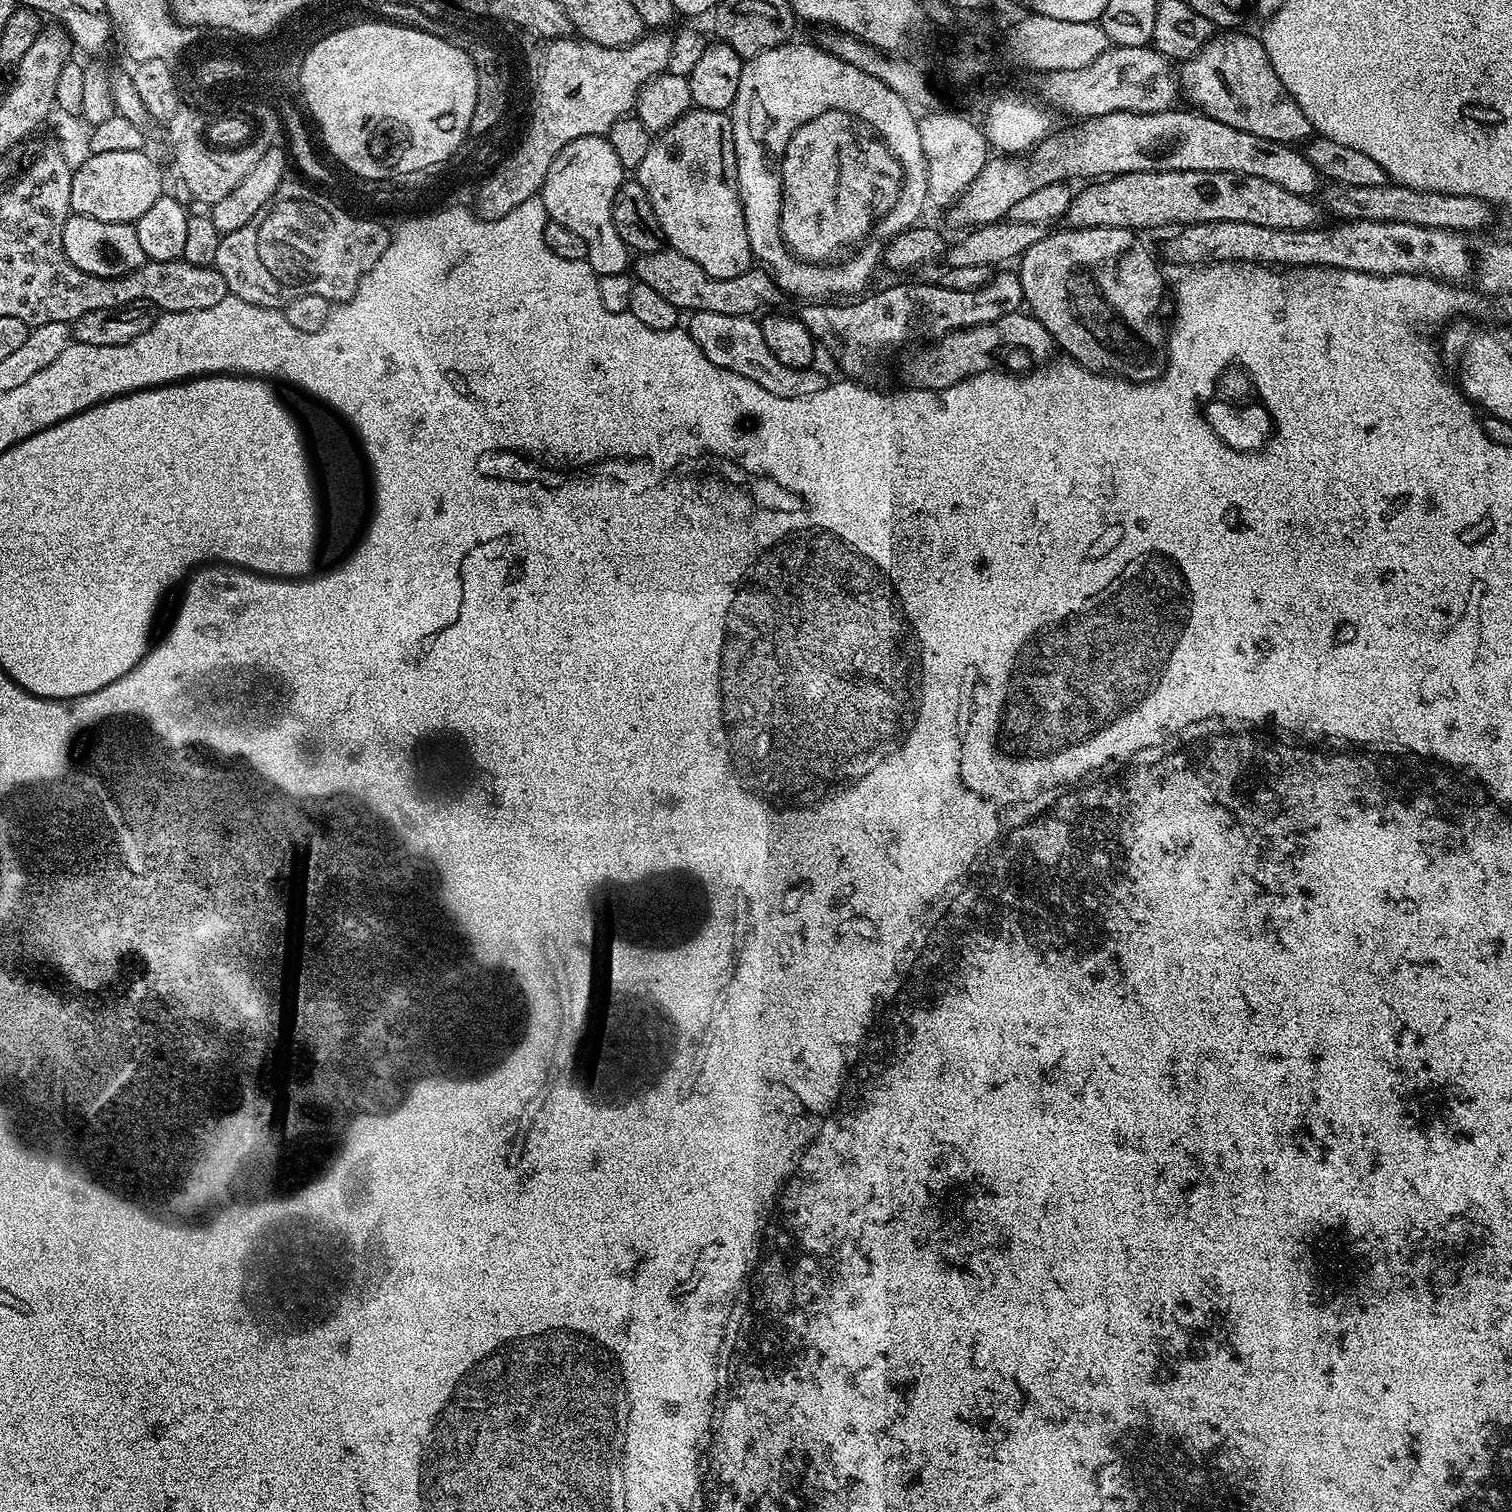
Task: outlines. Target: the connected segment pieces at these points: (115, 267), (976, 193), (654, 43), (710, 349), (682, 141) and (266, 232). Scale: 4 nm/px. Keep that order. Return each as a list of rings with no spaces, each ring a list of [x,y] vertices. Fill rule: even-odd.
[[[72,214],[65,219],[64,229],[60,237],[62,238],[64,253],[69,262],[74,266],[78,266],[78,270],[82,270],[86,274],[94,274],[98,278],[118,278],[119,276],[125,276],[134,270],[138,270],[146,263],[144,251],[141,244],[138,243],[138,234],[132,224],[98,222],[98,218]]]
[[[1169,110],[1167,112],[1111,112],[1105,116],[1093,116],[1085,119],[1077,128],[1072,128],[1069,132],[1057,131],[1055,134],[1049,134],[1046,139],[1041,140],[1027,153],[1026,158],[992,158],[985,164],[984,169],[978,174],[978,178],[974,178],[974,182],[970,182],[970,186],[966,186],[966,190],[956,199],[956,203],[947,209],[946,215],[948,220],[956,228],[964,228],[960,230],[971,230],[982,224],[995,224],[1003,221],[1005,217],[1011,213],[1015,203],[1020,199],[1026,198],[1030,194],[1034,194],[1034,190],[1042,190],[1042,186],[1054,184],[1057,182],[1072,182],[1072,179],[1080,180],[1083,176],[1092,176],[1088,178],[1111,178],[1121,176],[1127,172],[1185,172],[1186,170],[1194,170],[1195,172],[1233,172],[1234,174],[1250,174],[1254,178],[1266,178],[1266,182],[1275,182],[1278,186],[1282,186],[1286,190],[1290,190],[1299,196],[1311,197],[1312,191],[1316,187],[1319,189],[1322,184],[1321,177],[1314,170],[1314,166],[1310,166],[1307,155],[1299,147],[1290,144],[1279,144],[1270,138],[1258,138],[1258,134],[1246,134],[1246,130],[1234,130],[1234,126],[1226,126],[1222,122],[1218,122],[1214,118],[1204,115],[1199,110],[1187,110],[1188,112],[1176,112],[1177,110]]]
[[[660,30],[655,34],[645,34],[625,48],[607,48],[591,44],[583,38],[561,38],[547,45],[545,50],[544,79],[541,80],[539,91],[540,100],[536,100],[535,123],[532,123],[531,132],[524,140],[523,147],[512,160],[504,164],[504,168],[497,172],[484,188],[482,195],[483,211],[487,215],[499,215],[513,209],[513,204],[526,202],[537,195],[546,182],[546,174],[550,170],[550,162],[558,158],[562,146],[574,142],[574,138],[587,136],[607,137],[610,126],[635,109],[636,99],[646,81],[661,72],[668,71],[670,62],[670,46],[672,36],[667,31]]]
[[[710,310],[693,312],[687,317],[686,331],[698,342],[698,350],[714,362],[714,366],[722,366],[722,370],[734,370],[734,374],[742,374],[742,378],[750,378],[750,382],[758,382],[762,390],[770,390],[770,394],[778,394],[778,398],[806,398],[818,394],[827,388],[830,380],[819,372],[819,367],[795,368],[786,366],[770,354],[766,341],[762,339],[759,323],[752,316],[735,316],[734,314],[714,314]]]
[[[693,107],[692,111],[687,112],[678,122],[674,122],[674,126],[670,126],[665,132],[659,133],[653,139],[646,158],[642,158],[642,166],[634,169],[634,178],[646,190],[646,194],[650,194],[650,203],[654,206],[654,214],[658,214],[658,222],[662,222],[664,239],[675,252],[686,254],[686,258],[698,262],[702,266],[702,270],[706,270],[706,274],[710,274],[710,278],[722,278],[723,280],[726,278],[738,278],[742,274],[746,274],[749,268],[753,267],[754,257],[750,250],[748,235],[746,234],[746,218],[744,217],[744,207],[740,201],[740,187],[736,177],[732,117],[728,112],[715,112],[714,110]]]
[[[285,179],[284,183],[274,190],[270,202],[241,226],[239,230],[225,232],[221,235],[220,245],[214,267],[226,278],[226,286],[231,295],[242,298],[263,308],[283,309],[284,305],[302,298],[302,294],[318,294],[329,302],[348,300],[356,293],[356,287],[364,277],[364,270],[377,256],[383,254],[388,243],[384,231],[375,224],[356,223],[338,212],[335,202],[323,191],[315,192],[315,187],[307,183]]]

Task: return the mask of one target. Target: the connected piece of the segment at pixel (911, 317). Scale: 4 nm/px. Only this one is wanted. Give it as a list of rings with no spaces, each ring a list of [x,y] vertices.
[[[1008,270],[997,271],[1000,272],[997,276],[995,273],[981,288],[974,290],[944,288],[939,282],[892,284],[889,288],[874,293],[873,296],[864,294],[851,302],[808,302],[803,305],[804,309],[799,309],[798,315],[806,326],[806,330],[810,330],[810,334],[816,339],[817,345],[823,351],[825,348],[836,359],[837,366],[844,371],[841,373],[857,382],[864,382],[867,381],[867,376],[872,376],[876,372],[876,352],[892,352],[895,348],[902,347],[903,344],[916,346],[921,342],[941,340],[949,332],[957,332],[960,328],[973,328],[979,324],[989,324],[1006,314],[1021,311],[1024,295],[1022,294],[1020,277],[1015,271],[1004,271]]]

